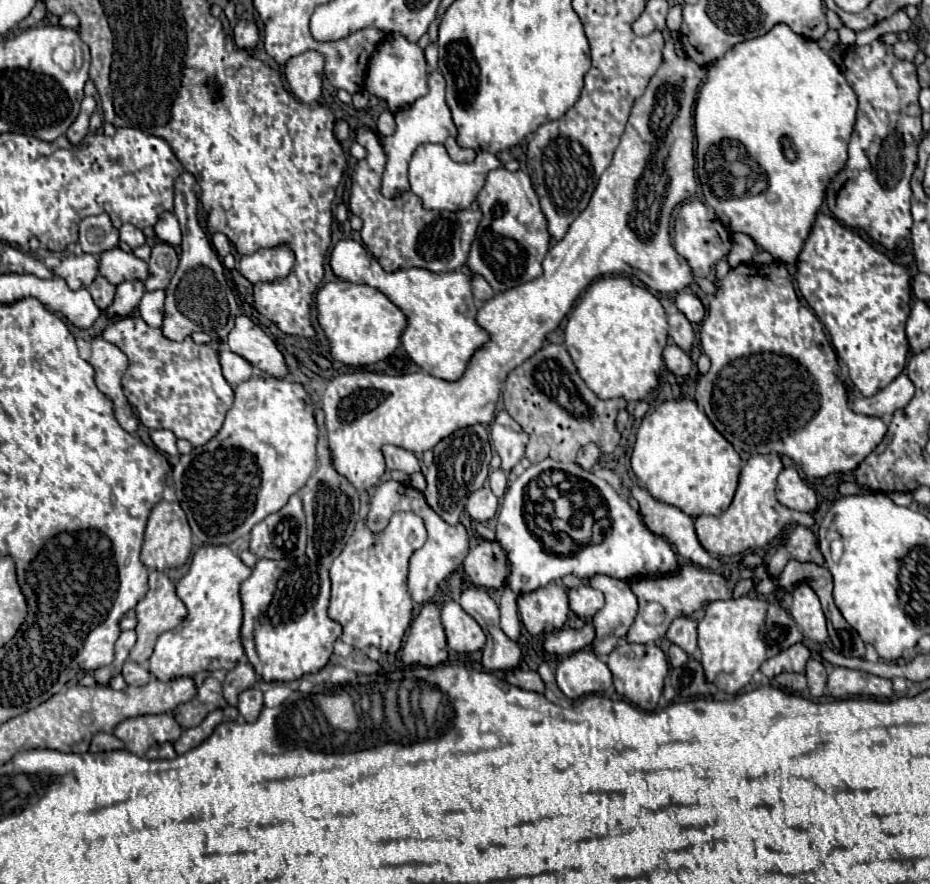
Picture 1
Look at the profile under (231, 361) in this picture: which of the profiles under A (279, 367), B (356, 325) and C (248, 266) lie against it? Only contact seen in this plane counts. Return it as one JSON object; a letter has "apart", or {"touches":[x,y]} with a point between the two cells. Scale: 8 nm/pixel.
{"A":{"touches":[241,356]},"B":"apart","C":"apart"}

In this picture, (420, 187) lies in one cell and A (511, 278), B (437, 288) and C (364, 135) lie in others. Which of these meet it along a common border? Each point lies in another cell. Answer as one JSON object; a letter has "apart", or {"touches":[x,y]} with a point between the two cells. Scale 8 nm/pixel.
{"A":{"touches":[485,180]},"B":"apart","C":{"touches":[434,209]}}

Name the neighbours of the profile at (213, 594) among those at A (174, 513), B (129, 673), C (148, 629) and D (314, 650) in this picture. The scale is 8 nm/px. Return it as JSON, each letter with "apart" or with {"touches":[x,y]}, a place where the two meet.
{"A":{"touches":[190,555]},"B":{"touches":[149,671]},"C":{"touches":[172,628]},"D":{"touches":[242,612]}}

